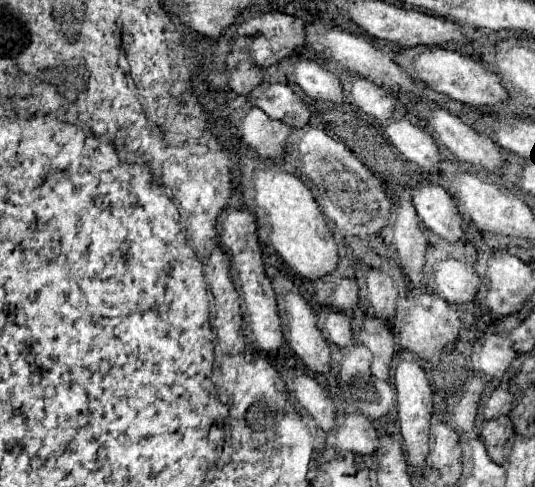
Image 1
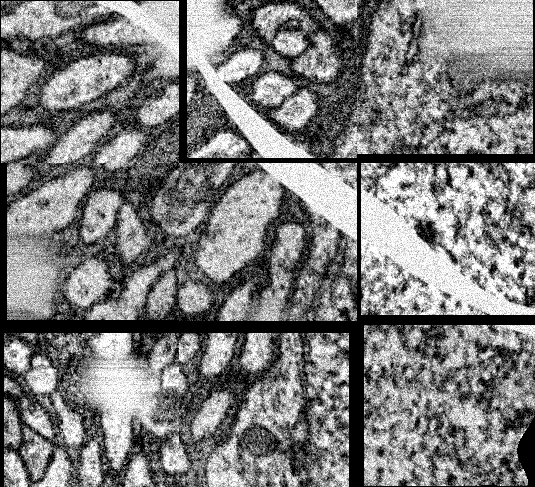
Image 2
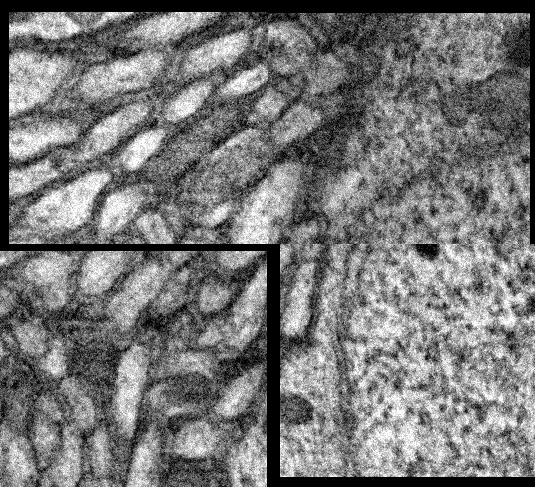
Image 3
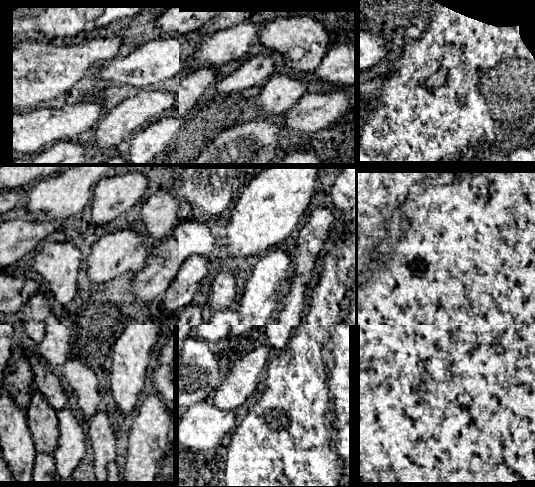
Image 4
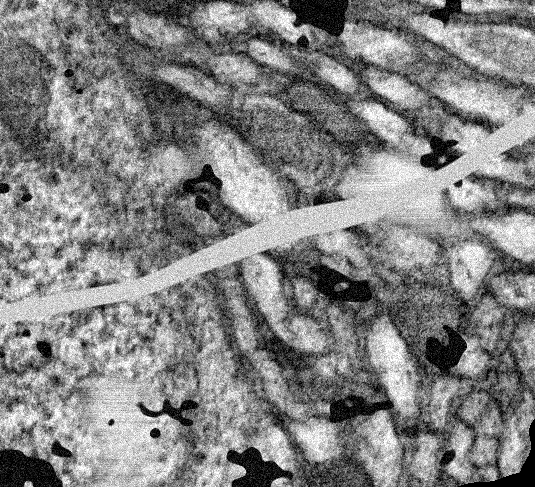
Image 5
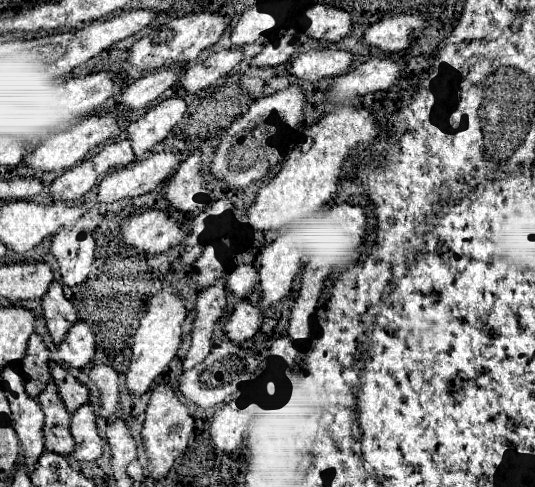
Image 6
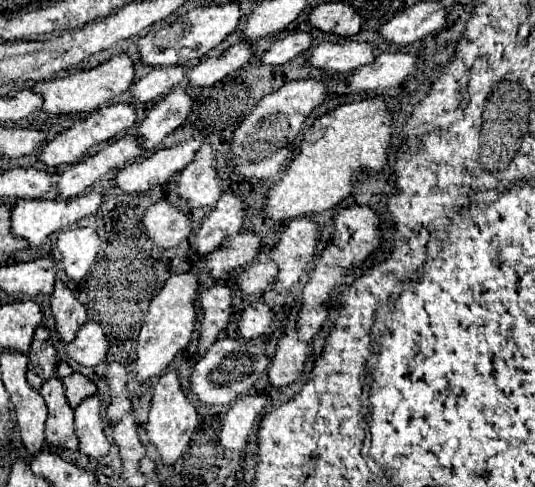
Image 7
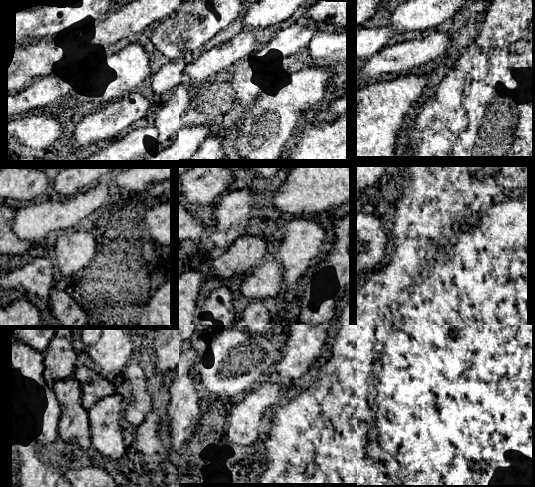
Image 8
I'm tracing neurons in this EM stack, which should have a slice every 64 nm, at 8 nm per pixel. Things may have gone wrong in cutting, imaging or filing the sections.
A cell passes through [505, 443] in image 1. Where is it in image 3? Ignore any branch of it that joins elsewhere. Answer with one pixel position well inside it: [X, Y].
[44, 438]

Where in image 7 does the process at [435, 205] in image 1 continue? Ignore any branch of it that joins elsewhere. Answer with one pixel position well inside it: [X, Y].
[164, 165]

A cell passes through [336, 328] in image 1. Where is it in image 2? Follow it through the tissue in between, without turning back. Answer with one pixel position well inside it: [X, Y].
[188, 343]

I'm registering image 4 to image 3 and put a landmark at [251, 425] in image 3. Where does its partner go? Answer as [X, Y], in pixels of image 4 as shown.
[244, 416]

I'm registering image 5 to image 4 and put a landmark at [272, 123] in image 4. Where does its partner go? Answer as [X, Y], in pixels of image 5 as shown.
[257, 105]

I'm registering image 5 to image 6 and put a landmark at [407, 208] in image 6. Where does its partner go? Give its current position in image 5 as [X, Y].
[123, 199]

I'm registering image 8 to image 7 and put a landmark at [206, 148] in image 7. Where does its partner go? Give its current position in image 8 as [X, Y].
[195, 144]

